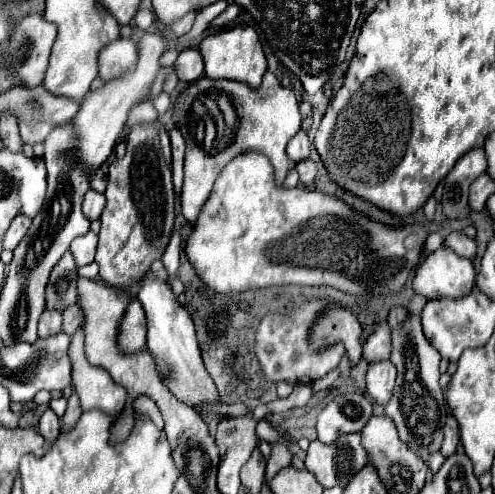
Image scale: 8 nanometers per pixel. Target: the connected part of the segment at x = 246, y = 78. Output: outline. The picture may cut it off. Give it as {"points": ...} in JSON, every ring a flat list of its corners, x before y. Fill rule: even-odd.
{"points":[[236,25,234,29,214,33,202,39,200,53,204,59,204,73,210,79,228,79,228,81,240,81,248,87,256,89,260,87,262,75,266,71,266,57,258,39,258,33,248,25]]}

